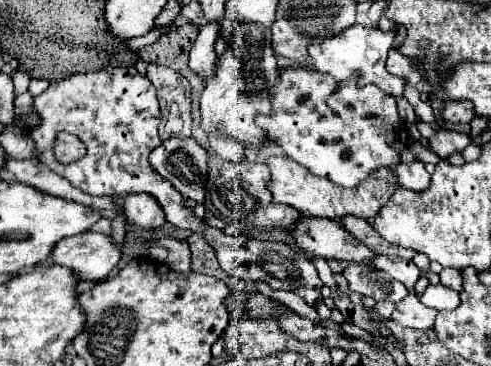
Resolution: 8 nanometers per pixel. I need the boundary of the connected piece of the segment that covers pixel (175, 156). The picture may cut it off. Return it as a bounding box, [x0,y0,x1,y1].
[149,137,207,203]

